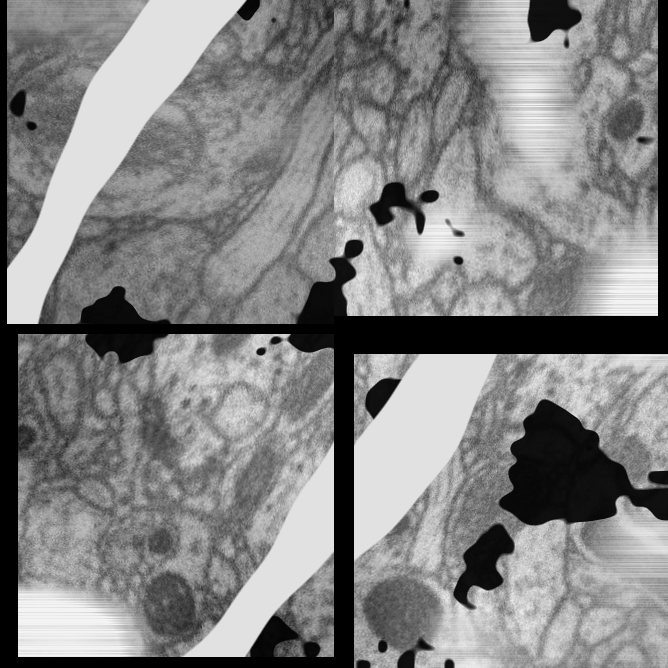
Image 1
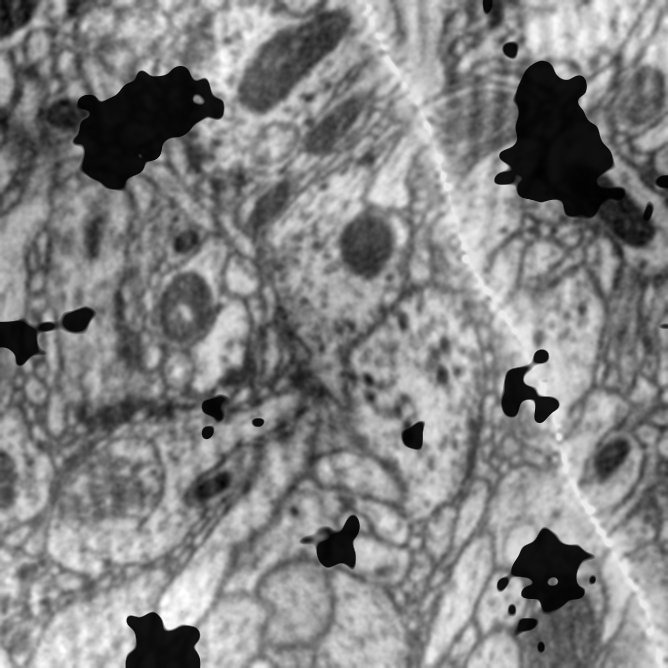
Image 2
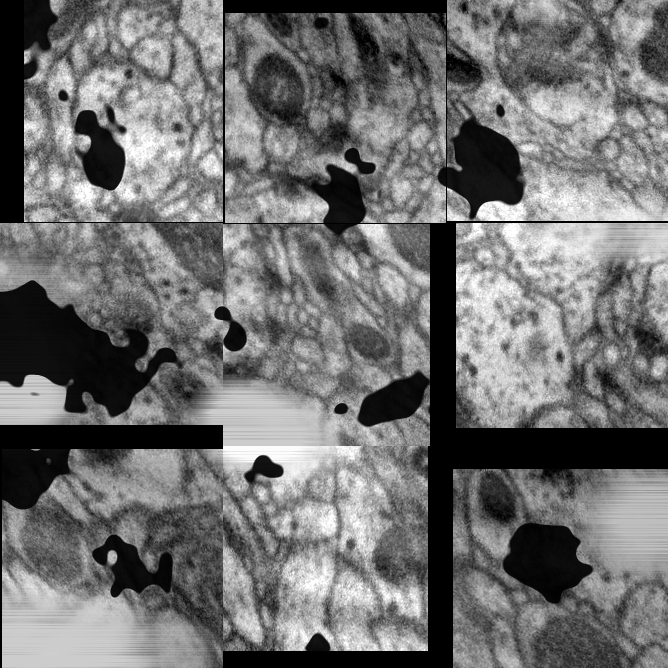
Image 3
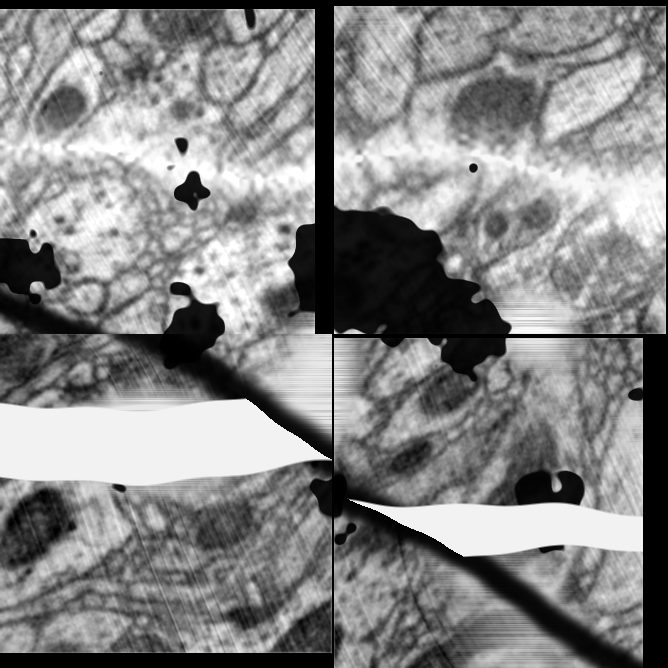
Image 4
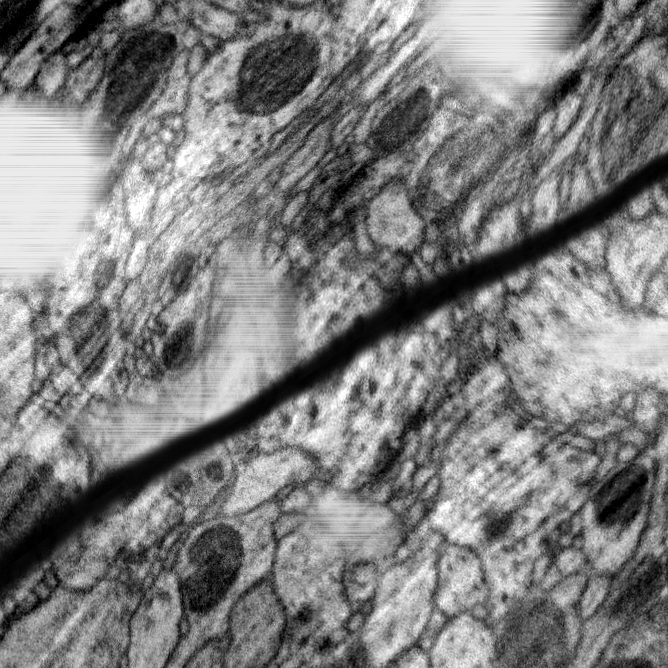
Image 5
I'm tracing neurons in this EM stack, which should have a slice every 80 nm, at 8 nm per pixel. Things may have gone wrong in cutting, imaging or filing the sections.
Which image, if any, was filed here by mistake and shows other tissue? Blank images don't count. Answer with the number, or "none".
none

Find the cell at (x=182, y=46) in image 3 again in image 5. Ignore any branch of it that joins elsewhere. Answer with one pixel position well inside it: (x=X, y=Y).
(x=489, y=298)

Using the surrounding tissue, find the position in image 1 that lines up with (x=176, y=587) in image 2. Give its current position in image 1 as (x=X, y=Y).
(x=221, y=255)

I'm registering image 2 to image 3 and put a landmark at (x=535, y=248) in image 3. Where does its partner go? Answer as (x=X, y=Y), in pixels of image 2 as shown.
(x=365, y=269)

